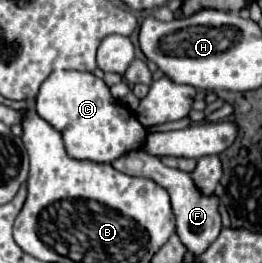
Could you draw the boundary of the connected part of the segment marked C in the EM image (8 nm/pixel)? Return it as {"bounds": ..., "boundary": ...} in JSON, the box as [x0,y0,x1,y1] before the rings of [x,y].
{"bounds":[35,72,147,164],"boundary":[[[51,72],[37,92],[35,110],[47,124],[61,132],[67,154],[75,160],[111,164],[123,154],[143,148],[147,140],[147,128],[137,120],[137,114],[121,100],[115,100],[109,86],[91,72]]]}

